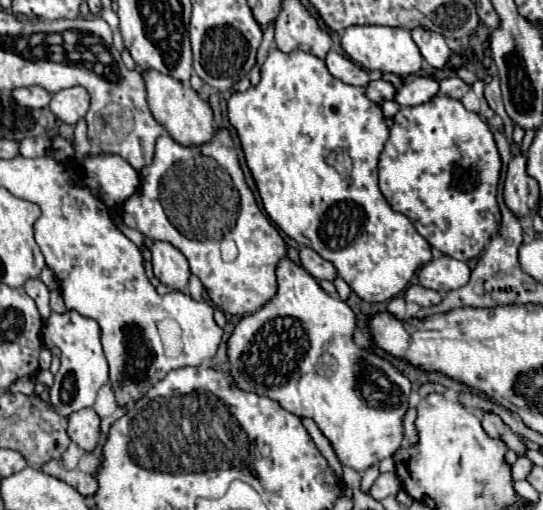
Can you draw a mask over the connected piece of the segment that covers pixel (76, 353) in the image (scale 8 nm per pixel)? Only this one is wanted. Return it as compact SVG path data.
M66 310L64 314L52 312L42 330L42 340L46 348L58 346L62 350L62 366L54 376L54 386L50 388L50 404L62 416L68 418L70 412L92 406L98 390L108 382L108 362L100 344L100 328L96 320L90 320L78 312Z

